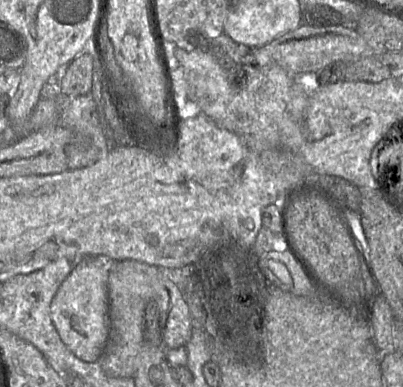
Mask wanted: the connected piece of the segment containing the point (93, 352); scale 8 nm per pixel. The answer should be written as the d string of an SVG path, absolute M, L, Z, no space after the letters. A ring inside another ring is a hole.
M84 257L60 285L54 296L50 315L64 345L80 360L97 362L105 351L110 334L108 276L106 269L94 257Z

